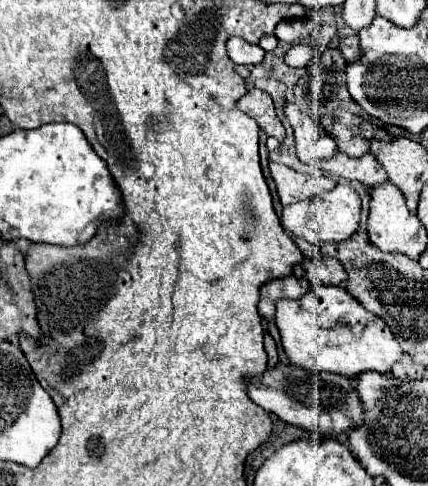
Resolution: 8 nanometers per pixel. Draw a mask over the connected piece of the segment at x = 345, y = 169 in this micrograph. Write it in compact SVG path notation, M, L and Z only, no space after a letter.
M370 151L360 159L352 159L348 155L344 155L344 159L332 159L332 173L346 179L356 179L368 187L374 187L388 179L384 167L374 159Z

